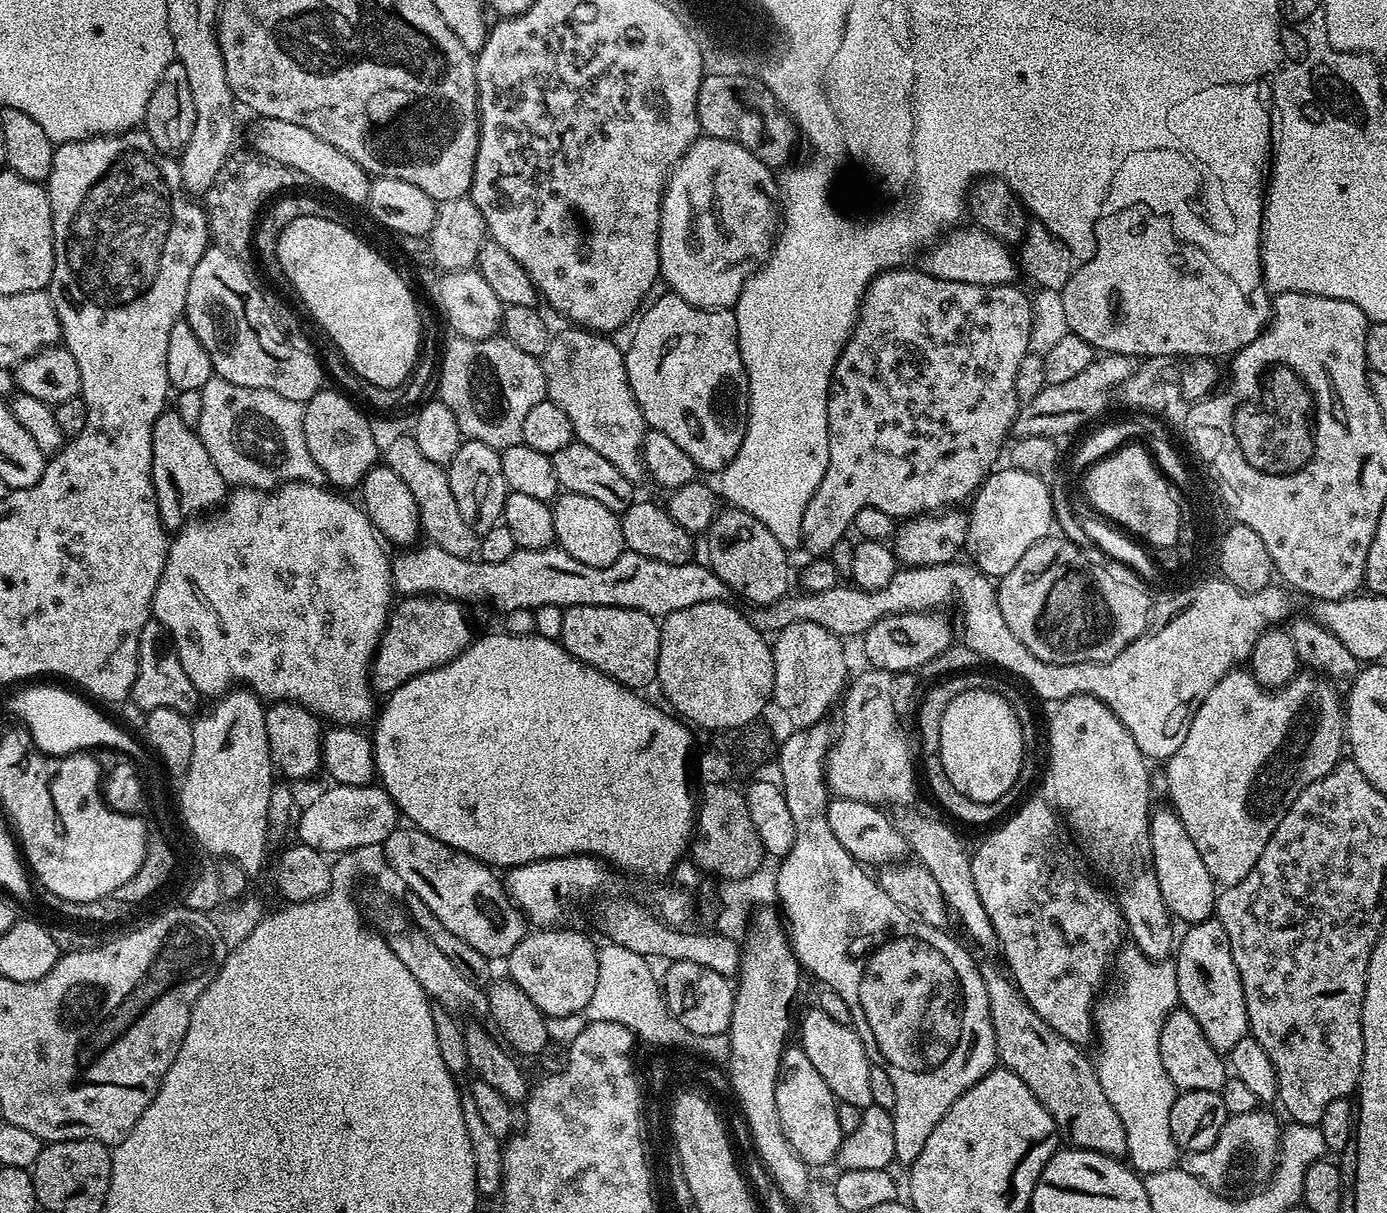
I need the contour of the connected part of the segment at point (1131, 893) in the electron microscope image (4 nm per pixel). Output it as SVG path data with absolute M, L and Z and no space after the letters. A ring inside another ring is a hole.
M1071 696L1069 700L1059 701L1055 708L1056 713L1053 714L1052 721L1048 724L1048 784L1052 787L1051 803L1054 805L1055 811L1062 817L1063 823L1065 820L1072 827L1072 832L1080 839L1080 844L1084 847L1085 854L1108 875L1108 880L1112 883L1113 888L1111 888L1111 891L1114 893L1116 905L1120 907L1120 913L1124 916L1124 927L1131 943L1146 958L1161 962L1167 961L1173 955L1174 945L1177 943L1178 936L1177 933L1172 933L1174 917L1169 912L1166 902L1162 902L1162 894L1158 890L1156 871L1152 868L1152 843L1150 842L1150 830L1148 829L1148 821L1150 819L1148 799L1152 796L1152 784L1148 781L1149 761L1138 750L1138 742L1134 742L1134 738L1130 738L1130 730L1126 730L1126 726L1122 726L1122 722L1118 722L1115 714L1098 698L1093 696Z

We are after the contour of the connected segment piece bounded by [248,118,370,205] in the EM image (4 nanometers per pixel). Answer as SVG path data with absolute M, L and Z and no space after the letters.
M256 118L253 121L248 140L252 143L251 151L257 157L290 167L300 172L305 181L313 180L318 187L325 188L352 204L363 205L367 201L370 177L362 166L358 166L358 162L354 162L354 158L346 158L342 150L330 146L330 142L322 142L322 138L318 138L318 134L310 134L310 130L294 126L294 122L282 122L278 118Z

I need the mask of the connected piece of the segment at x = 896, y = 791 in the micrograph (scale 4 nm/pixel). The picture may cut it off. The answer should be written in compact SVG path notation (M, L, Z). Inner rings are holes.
M874 667L867 671L857 676L855 673L842 693L844 729L835 737L824 765L827 788L833 797L854 798L877 806L908 806L916 796L918 768L912 765L912 752L900 733L901 721L892 705L893 673Z

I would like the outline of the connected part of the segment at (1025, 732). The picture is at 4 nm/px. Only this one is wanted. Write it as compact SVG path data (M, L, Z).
M972 670L965 673L949 675L948 677L939 679L925 695L921 695L919 705L914 715L914 721L918 726L918 732L922 740L922 752L925 755L937 755L940 751L941 742L941 722L942 714L945 712L946 706L950 704L954 698L960 693L965 693L970 689L988 689L991 692L998 693L1000 696L1006 698L1011 704L1011 708L1015 712L1015 716L1019 720L1019 726L1022 730L1023 748L1026 752L1032 752L1038 742L1038 732L1032 714L1032 708L1028 702L1029 695L1025 687L1013 677L1010 677L1002 672L980 672L981 670Z

